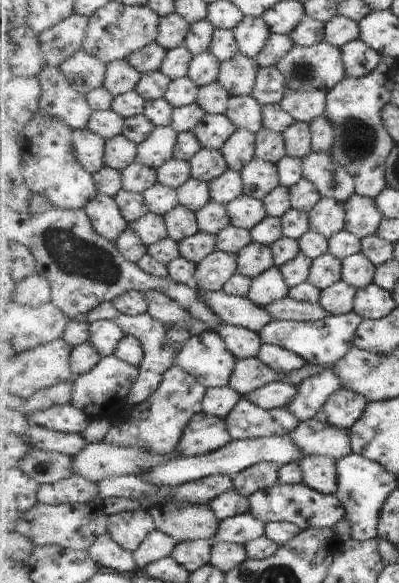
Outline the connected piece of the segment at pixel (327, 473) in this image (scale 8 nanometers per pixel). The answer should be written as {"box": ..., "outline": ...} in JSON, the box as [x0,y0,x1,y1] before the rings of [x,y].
{"box":[300,455,340,496],"outline":[[[306,455],[300,463],[305,473],[305,483],[319,492],[338,496],[340,482],[337,459],[325,455]]]}

